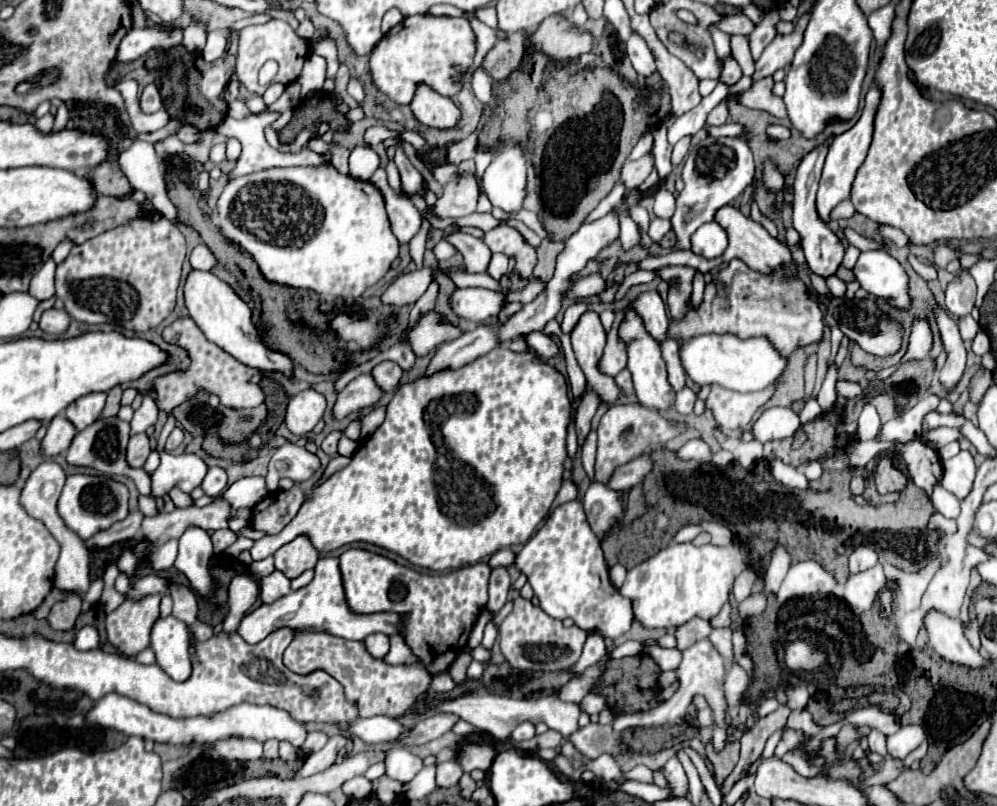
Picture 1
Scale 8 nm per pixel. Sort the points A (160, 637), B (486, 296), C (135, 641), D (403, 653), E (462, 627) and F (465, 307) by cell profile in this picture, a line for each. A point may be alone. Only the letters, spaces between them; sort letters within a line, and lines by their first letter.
A
B F
C
D
E

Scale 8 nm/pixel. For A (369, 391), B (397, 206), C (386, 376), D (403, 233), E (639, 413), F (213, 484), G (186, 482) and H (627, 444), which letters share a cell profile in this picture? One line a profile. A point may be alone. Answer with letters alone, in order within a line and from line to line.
A
B D
C
E H
F
G

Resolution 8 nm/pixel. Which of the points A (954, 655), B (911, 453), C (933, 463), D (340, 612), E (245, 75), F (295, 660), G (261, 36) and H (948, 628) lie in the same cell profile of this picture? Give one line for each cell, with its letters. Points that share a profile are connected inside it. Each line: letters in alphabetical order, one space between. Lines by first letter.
A H
B C
D
E G
F

